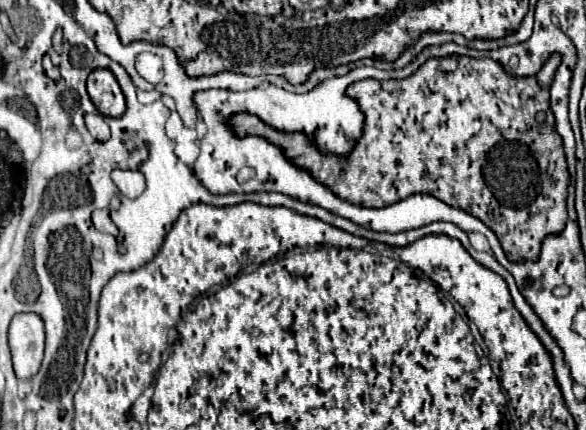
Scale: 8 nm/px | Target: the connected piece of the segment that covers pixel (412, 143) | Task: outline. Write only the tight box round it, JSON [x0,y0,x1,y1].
[226,54,570,262]

